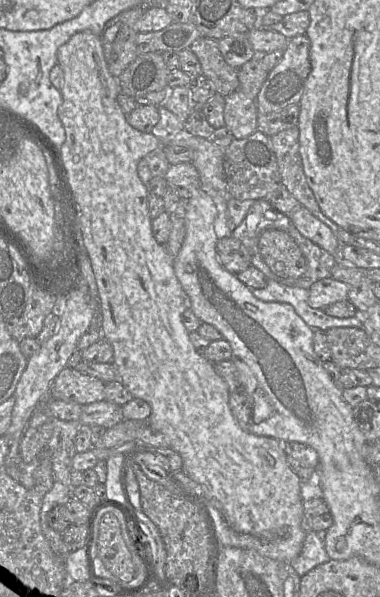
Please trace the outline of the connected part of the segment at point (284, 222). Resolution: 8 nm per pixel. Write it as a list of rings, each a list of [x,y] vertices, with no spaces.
[[[265,199],[255,200],[242,222],[232,231],[231,236],[239,239],[249,250],[252,257],[256,242],[261,257],[258,242],[261,233],[267,229],[277,229],[287,232],[291,225],[289,215],[275,210]]]

